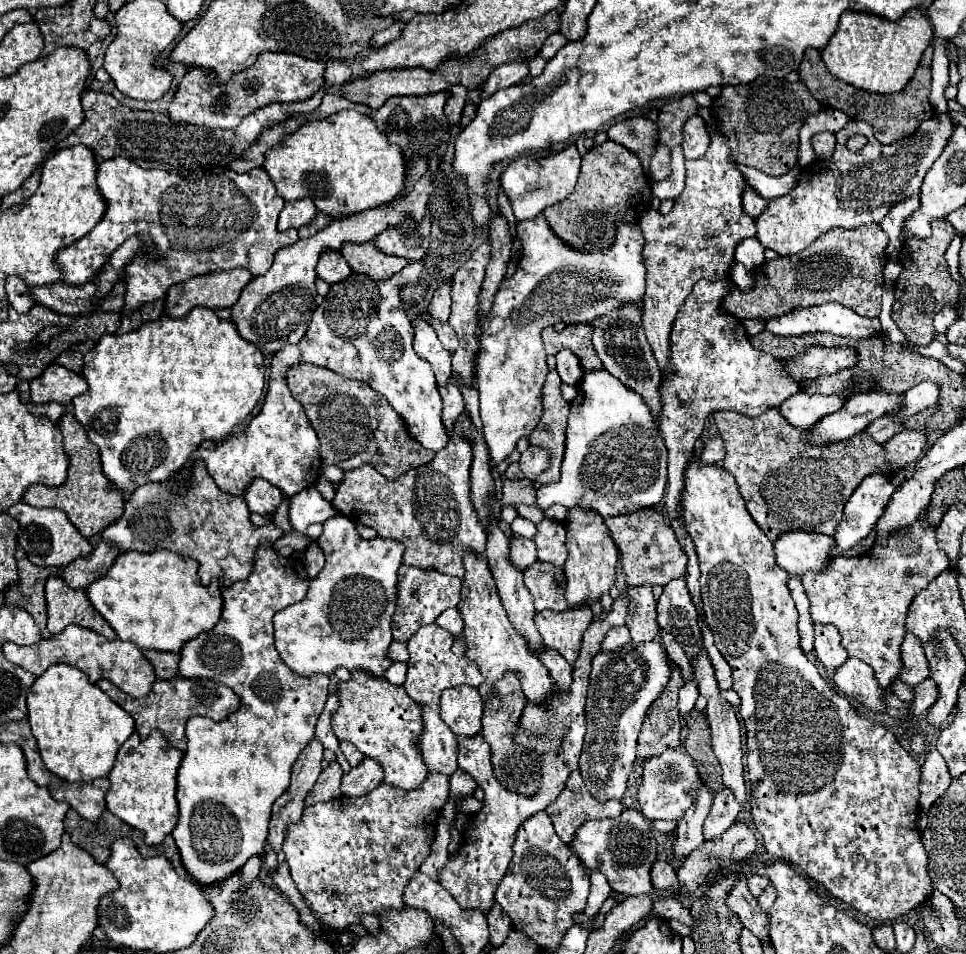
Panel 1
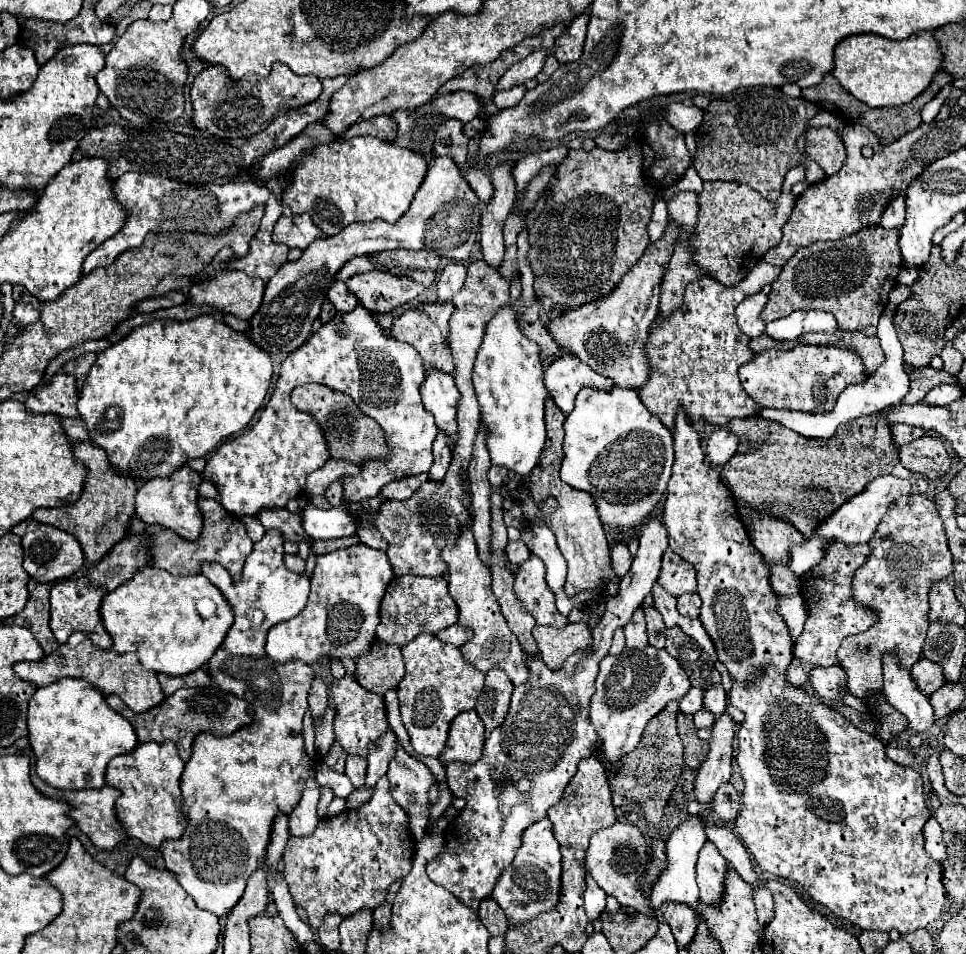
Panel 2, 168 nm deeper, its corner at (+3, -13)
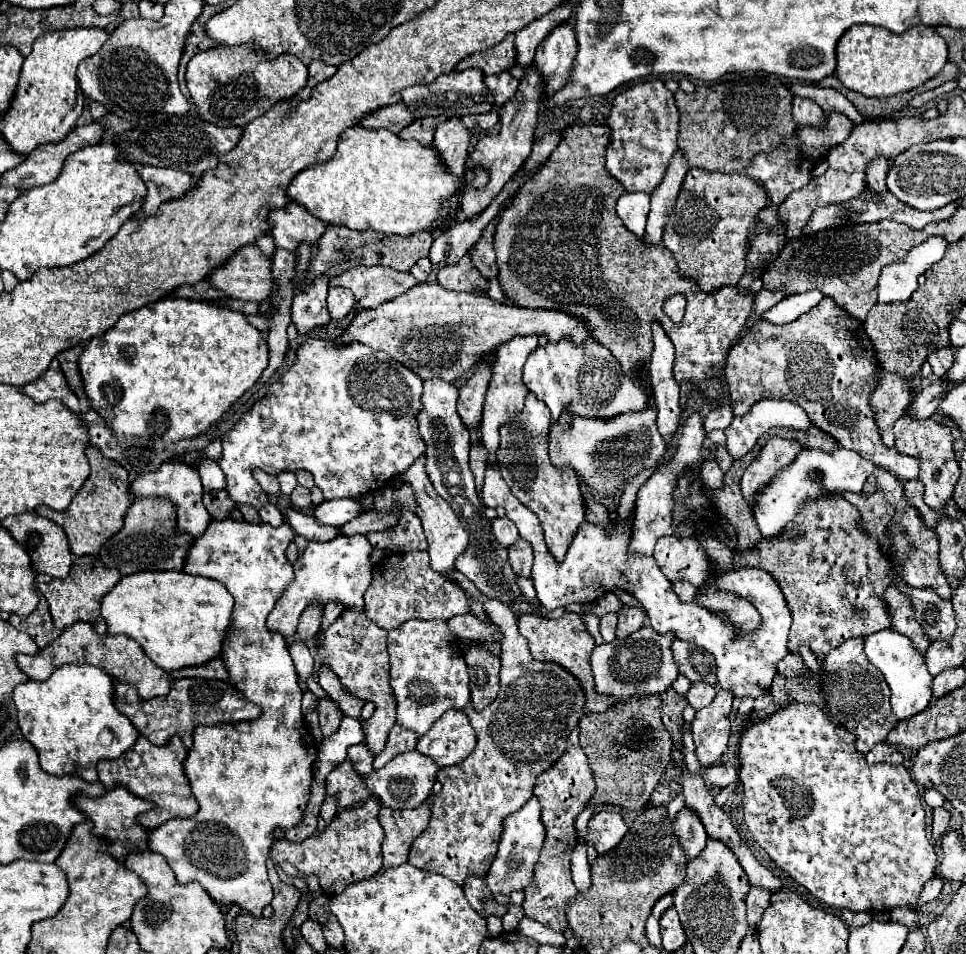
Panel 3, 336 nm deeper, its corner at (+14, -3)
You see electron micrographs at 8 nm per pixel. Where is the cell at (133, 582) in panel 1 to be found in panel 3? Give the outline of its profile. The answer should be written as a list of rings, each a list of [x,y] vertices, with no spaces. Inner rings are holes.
[[[140,571],[140,573],[134,573],[134,575],[126,575],[122,577],[104,597],[102,597],[102,617],[108,625],[108,635],[116,637],[116,635],[128,635],[132,637],[136,643],[140,643],[140,647],[144,649],[144,653],[158,665],[162,667],[164,671],[176,671],[176,669],[182,669],[182,667],[192,667],[192,665],[202,665],[214,657],[220,655],[220,645],[222,645],[222,639],[226,637],[226,631],[228,631],[228,625],[230,625],[230,615],[232,615],[232,607],[234,607],[234,597],[224,589],[224,585],[220,585],[218,581],[212,581],[208,577],[194,577],[194,575],[188,575],[184,571]]]

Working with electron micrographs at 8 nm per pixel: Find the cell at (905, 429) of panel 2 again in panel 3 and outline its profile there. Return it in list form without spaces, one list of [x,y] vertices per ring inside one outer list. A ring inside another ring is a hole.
[[[932,383],[932,385],[924,387],[924,391],[920,391],[908,405],[906,415],[910,419],[932,417],[936,413],[936,403],[940,403],[940,395],[944,395],[944,389],[948,389],[948,387],[940,387],[940,383]]]

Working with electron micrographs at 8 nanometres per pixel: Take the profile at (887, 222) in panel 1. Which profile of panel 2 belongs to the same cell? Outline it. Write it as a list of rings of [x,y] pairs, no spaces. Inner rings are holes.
[[[895,193],[895,197],[891,199],[891,205],[887,205],[887,209],[883,211],[879,225],[885,229],[899,229],[903,221],[905,221],[905,197]]]

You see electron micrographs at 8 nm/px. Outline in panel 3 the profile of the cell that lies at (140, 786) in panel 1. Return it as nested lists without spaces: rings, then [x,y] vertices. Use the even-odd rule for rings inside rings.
[[[138,737],[134,747],[144,747],[144,753],[140,755],[142,757],[140,767],[128,769],[122,757],[120,759],[102,759],[102,761],[98,761],[100,783],[108,789],[114,785],[120,785],[120,787],[128,789],[132,795],[146,799],[146,801],[152,801],[154,807],[138,817],[138,823],[144,825],[146,829],[156,829],[158,825],[166,823],[168,819],[178,819],[178,817],[186,819],[186,817],[196,815],[198,803],[190,791],[188,779],[186,779],[184,769],[182,769],[182,761],[186,757],[186,749],[184,749],[182,741],[178,737],[172,737],[166,745],[158,747],[158,745],[148,743],[148,739],[144,739],[144,737]]]

